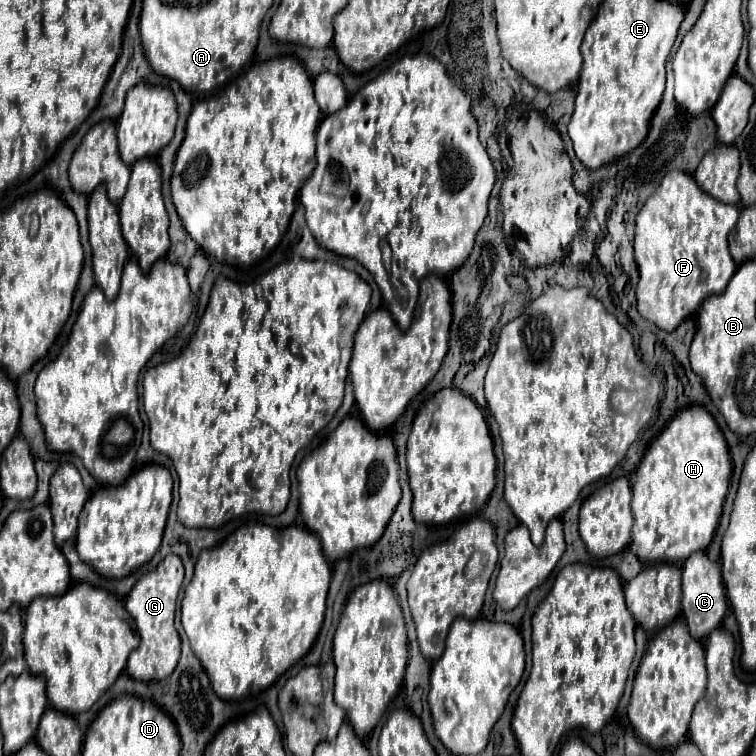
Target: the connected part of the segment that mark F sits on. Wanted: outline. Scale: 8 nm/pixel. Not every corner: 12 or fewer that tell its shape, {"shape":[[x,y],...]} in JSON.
{"shape":[[667,173],[635,221],[637,309],[663,331],[723,293],[739,205]]}

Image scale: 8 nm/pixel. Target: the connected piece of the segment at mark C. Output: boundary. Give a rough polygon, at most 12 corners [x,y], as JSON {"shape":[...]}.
{"shape":[[705,551],[683,567],[683,615],[695,639],[727,611],[719,563]]}

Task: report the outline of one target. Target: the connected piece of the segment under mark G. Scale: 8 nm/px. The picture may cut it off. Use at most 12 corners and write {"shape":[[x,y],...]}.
{"shape":[[175,553],[141,577],[125,607],[141,645],[133,679],[171,675],[181,653],[173,627],[183,585]]}

